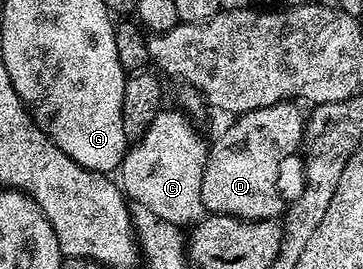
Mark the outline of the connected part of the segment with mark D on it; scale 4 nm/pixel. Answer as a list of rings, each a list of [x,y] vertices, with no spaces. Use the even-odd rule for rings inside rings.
[[[261,107],[248,112],[248,118],[235,118],[218,140],[209,144],[209,162],[203,175],[203,205],[216,215],[235,215],[238,219],[278,219],[284,205],[278,201],[274,178],[278,161],[292,151],[298,141],[299,119],[292,107],[269,110]]]

